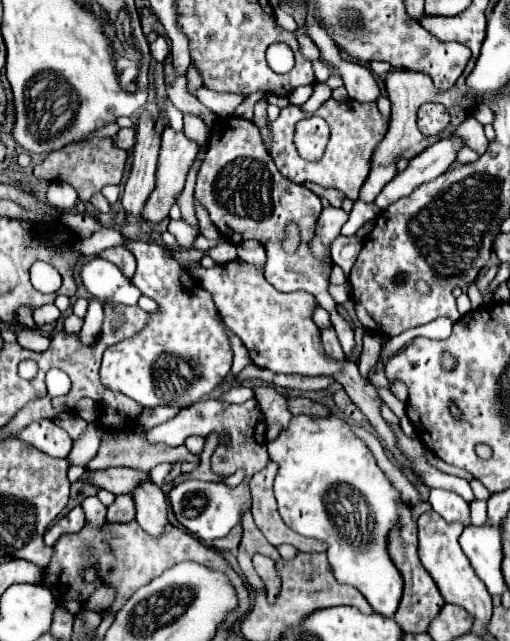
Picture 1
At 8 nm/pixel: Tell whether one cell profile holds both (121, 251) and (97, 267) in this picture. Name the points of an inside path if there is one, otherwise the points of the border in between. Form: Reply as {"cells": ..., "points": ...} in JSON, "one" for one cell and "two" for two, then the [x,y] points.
{"cells":"two","points":[[98,257],[112,262],[127,278],[131,279]]}

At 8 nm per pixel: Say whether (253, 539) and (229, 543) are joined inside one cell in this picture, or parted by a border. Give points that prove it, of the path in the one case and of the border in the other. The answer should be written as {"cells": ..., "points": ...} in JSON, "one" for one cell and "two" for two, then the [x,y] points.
{"cells":"two","points":[[235,554],[236,551],[238,551],[239,544],[242,540],[243,527],[240,526]]}

